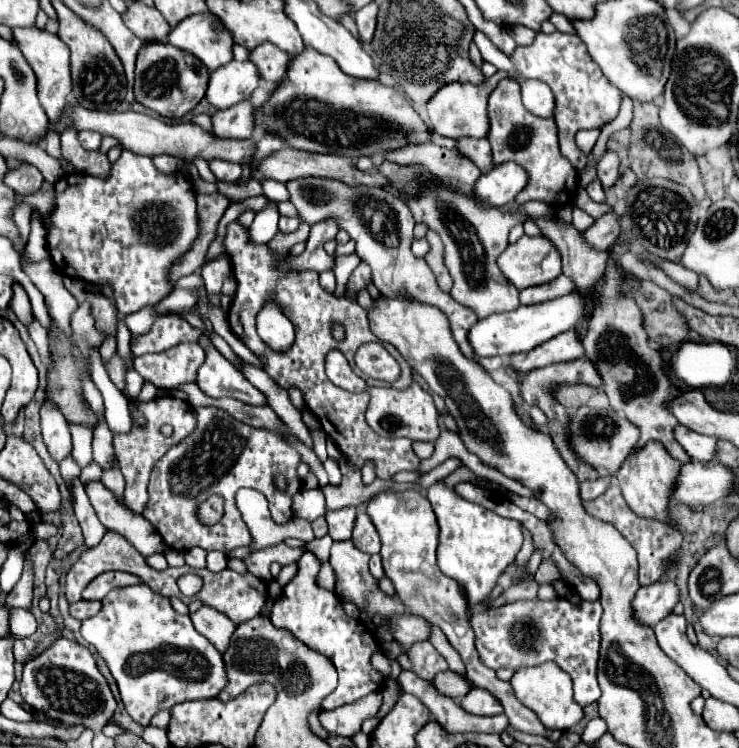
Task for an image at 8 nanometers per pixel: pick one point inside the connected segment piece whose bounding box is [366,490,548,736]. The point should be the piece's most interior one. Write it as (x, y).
(407, 526)

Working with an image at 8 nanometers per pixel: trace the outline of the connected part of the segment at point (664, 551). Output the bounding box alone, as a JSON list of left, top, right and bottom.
[584,480,682,586]

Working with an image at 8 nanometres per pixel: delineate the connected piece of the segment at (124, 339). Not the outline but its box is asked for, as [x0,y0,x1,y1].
[116,316,134,364]

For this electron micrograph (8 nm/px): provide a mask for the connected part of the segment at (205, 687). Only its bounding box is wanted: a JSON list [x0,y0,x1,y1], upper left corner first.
[80,584,226,726]

